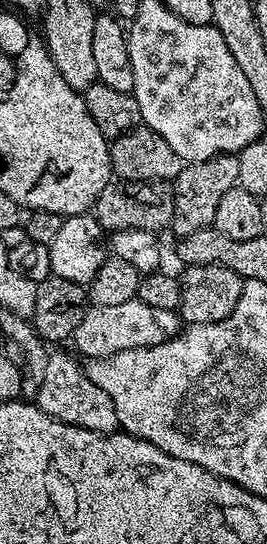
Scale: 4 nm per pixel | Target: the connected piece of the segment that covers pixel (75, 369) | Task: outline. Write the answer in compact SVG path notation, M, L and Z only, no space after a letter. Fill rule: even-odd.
M54 351L48 355L44 381L40 384L36 398L38 407L48 413L48 417L64 421L68 425L76 425L80 429L88 429L101 435L117 432L118 418L116 409L112 409L112 397L108 397L108 393L104 393L100 385L92 385L83 364L78 364L79 360L71 355L65 355L62 351Z

